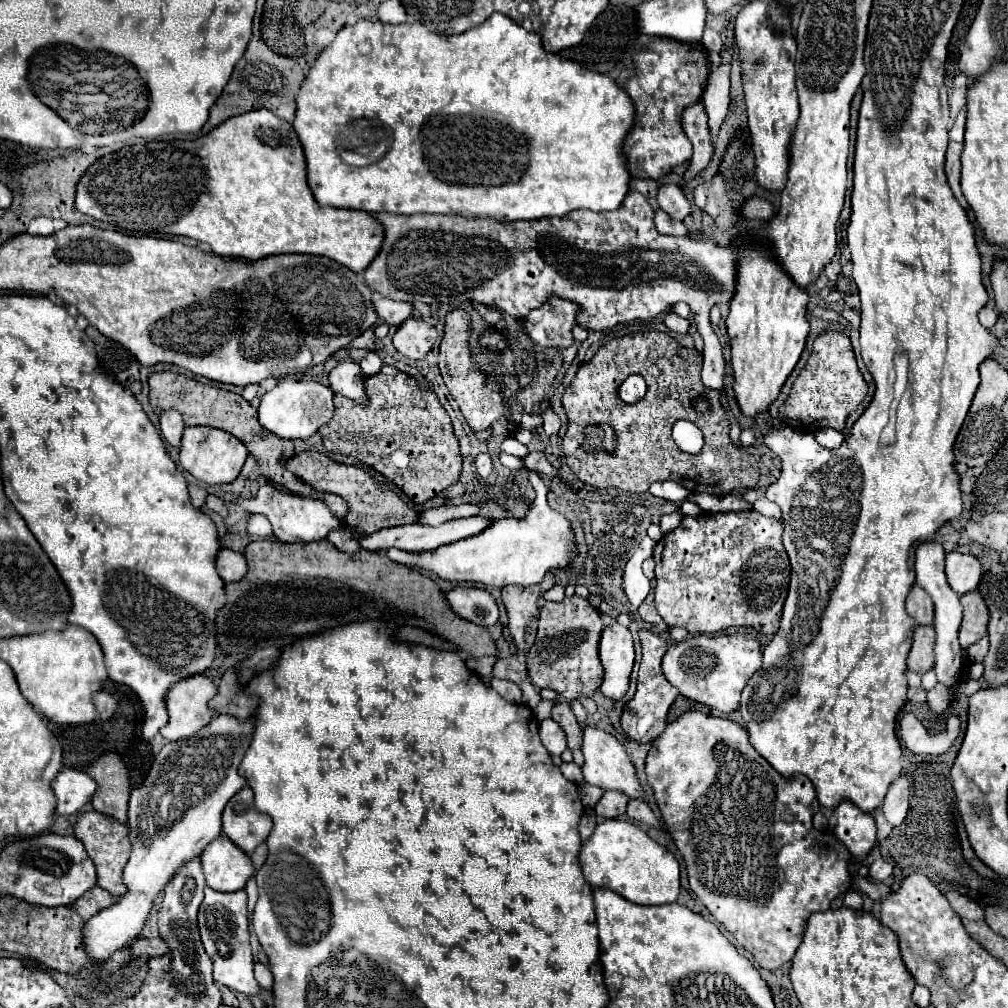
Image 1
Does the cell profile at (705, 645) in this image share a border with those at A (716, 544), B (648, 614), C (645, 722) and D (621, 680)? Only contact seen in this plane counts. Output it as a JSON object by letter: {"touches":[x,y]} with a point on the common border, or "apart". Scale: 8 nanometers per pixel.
{"A":{"touches":[707,634]},"B":"apart","C":{"touches":[664,674]},"D":"apart"}

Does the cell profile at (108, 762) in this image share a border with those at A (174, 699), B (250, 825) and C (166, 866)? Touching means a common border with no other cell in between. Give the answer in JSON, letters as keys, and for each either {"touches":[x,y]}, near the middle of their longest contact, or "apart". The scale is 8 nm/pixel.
{"A":"apart","B":"apart","C":{"touches":[127,806]}}

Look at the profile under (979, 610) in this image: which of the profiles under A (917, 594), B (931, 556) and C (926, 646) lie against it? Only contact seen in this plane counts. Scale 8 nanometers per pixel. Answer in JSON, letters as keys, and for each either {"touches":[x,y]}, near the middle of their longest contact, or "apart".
{"A":"apart","B":{"touches":[960,623]},"C":"apart"}

